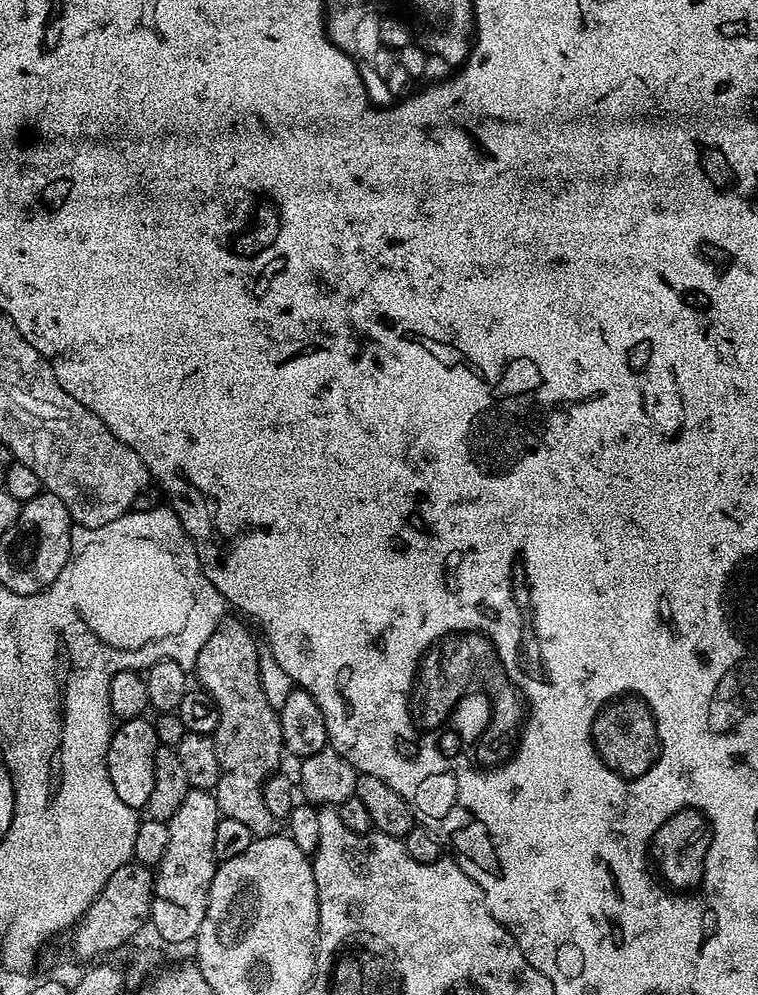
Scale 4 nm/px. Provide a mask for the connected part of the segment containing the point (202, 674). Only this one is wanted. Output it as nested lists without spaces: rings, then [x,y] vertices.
[[[228,618],[204,643],[194,669],[195,683],[218,702],[220,711],[220,727],[214,736],[220,767],[220,781],[214,795],[220,814],[242,822],[256,838],[275,836],[281,831],[281,821],[266,810],[264,784],[277,775],[276,767],[286,756],[279,711],[266,702],[260,681],[261,655],[255,638],[238,621]]]

